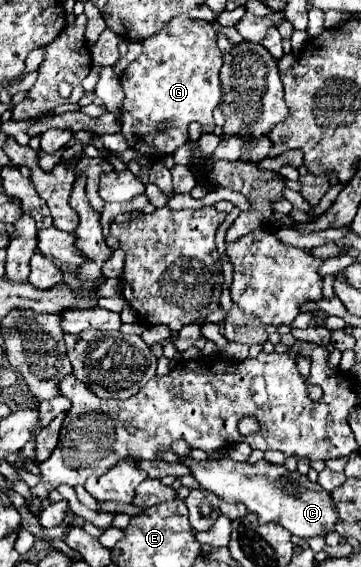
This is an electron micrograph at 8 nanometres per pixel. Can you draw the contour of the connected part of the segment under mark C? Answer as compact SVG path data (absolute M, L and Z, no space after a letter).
M184 458L184 464L192 468L192 476L210 492L224 498L226 502L244 502L246 508L260 516L264 522L276 522L288 528L292 534L300 538L320 536L326 538L334 532L338 522L338 508L332 502L330 492L326 492L318 482L310 482L308 476L296 472L288 472L286 466L270 464L260 460L256 464L234 462L232 458L222 460L204 460L196 462L192 458Z

